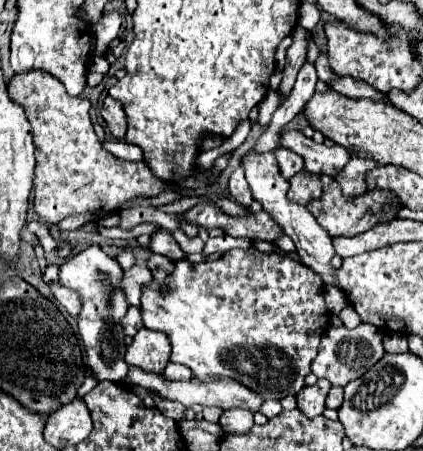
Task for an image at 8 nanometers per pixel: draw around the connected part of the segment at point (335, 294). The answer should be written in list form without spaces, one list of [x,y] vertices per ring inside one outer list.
[[[325,286],[325,302],[331,314],[337,314],[345,308],[345,294],[335,286]]]

